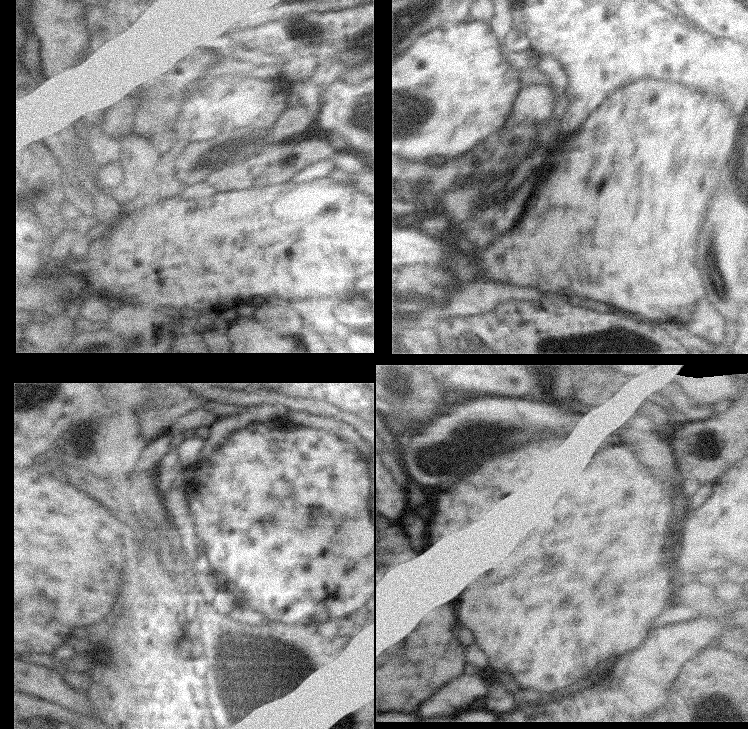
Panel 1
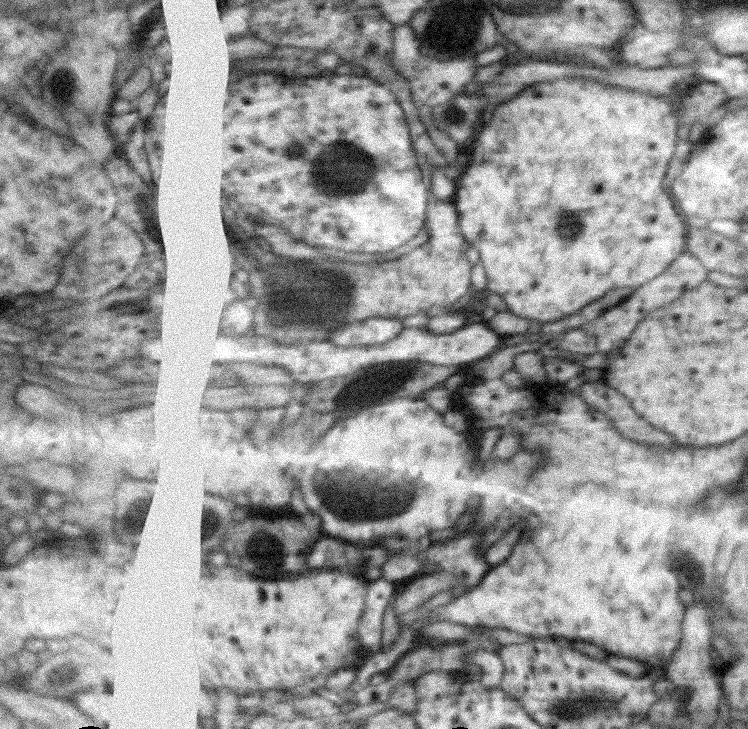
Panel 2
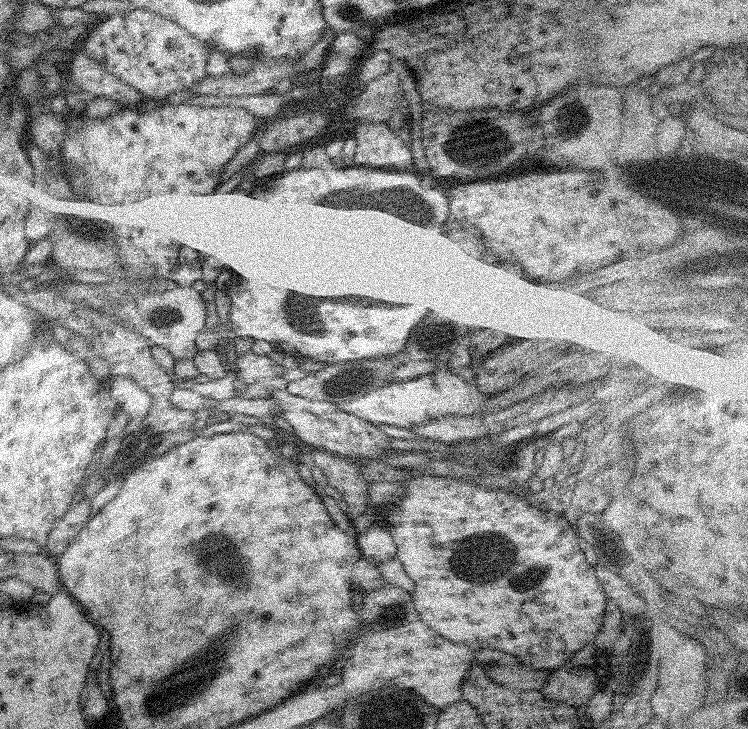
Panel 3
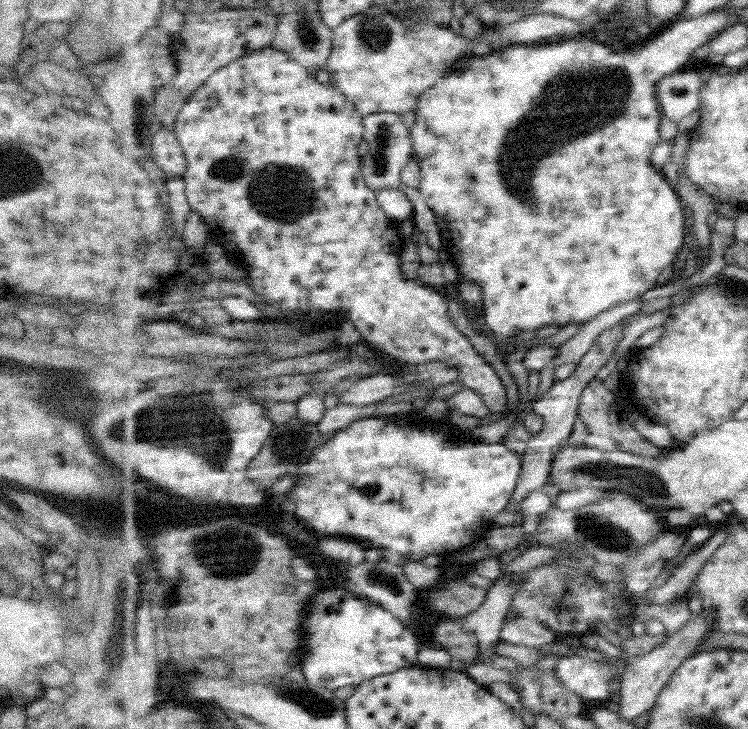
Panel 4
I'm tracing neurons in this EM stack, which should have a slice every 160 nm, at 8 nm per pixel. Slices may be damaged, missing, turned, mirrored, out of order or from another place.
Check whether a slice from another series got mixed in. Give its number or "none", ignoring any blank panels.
none

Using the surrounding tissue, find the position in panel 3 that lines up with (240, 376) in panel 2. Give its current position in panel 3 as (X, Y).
(521, 360)

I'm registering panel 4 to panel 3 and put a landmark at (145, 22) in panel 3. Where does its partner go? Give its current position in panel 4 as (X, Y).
(546, 717)

